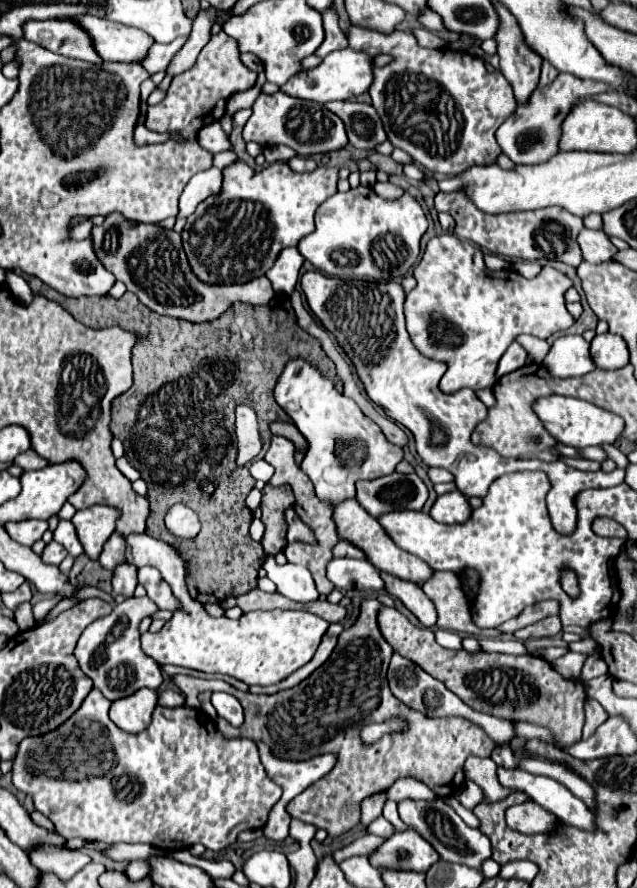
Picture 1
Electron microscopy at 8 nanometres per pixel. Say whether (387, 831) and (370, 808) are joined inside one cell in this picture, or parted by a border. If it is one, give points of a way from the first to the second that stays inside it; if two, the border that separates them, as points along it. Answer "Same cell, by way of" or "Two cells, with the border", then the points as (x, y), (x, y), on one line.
Two cells, with the border (367, 828), (375, 819), (377, 819), (377, 817), (382, 816)

